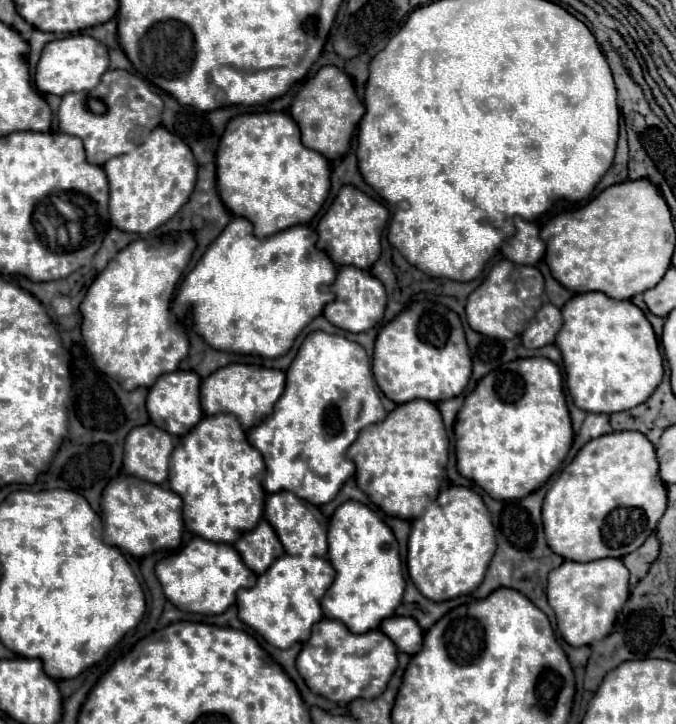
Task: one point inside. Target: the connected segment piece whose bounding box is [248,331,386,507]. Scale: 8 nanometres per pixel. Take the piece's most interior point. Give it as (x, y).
(329, 386)

